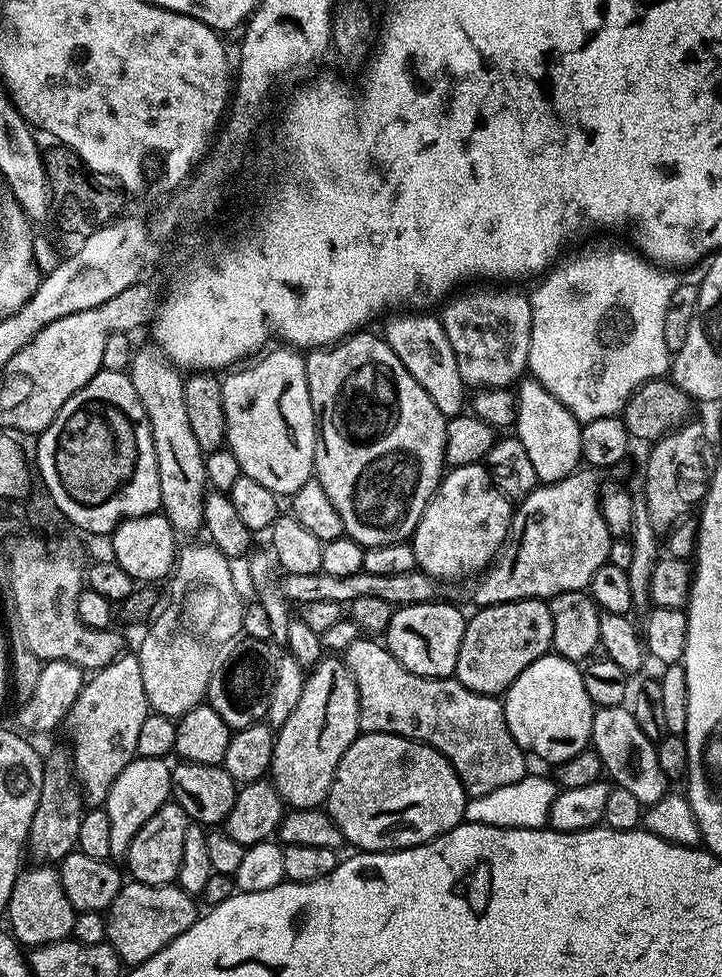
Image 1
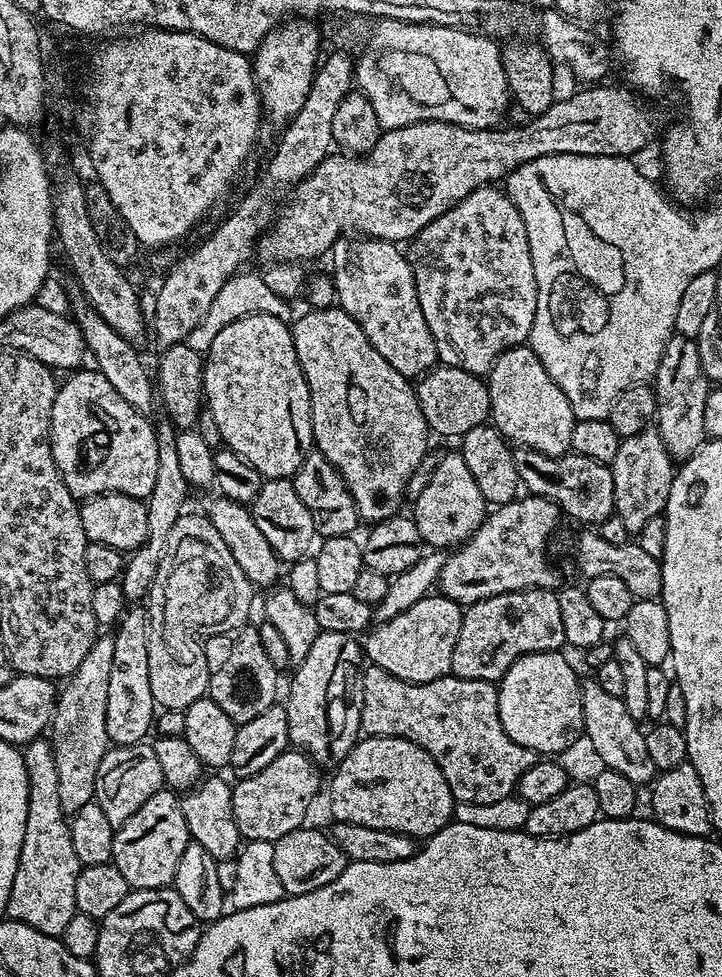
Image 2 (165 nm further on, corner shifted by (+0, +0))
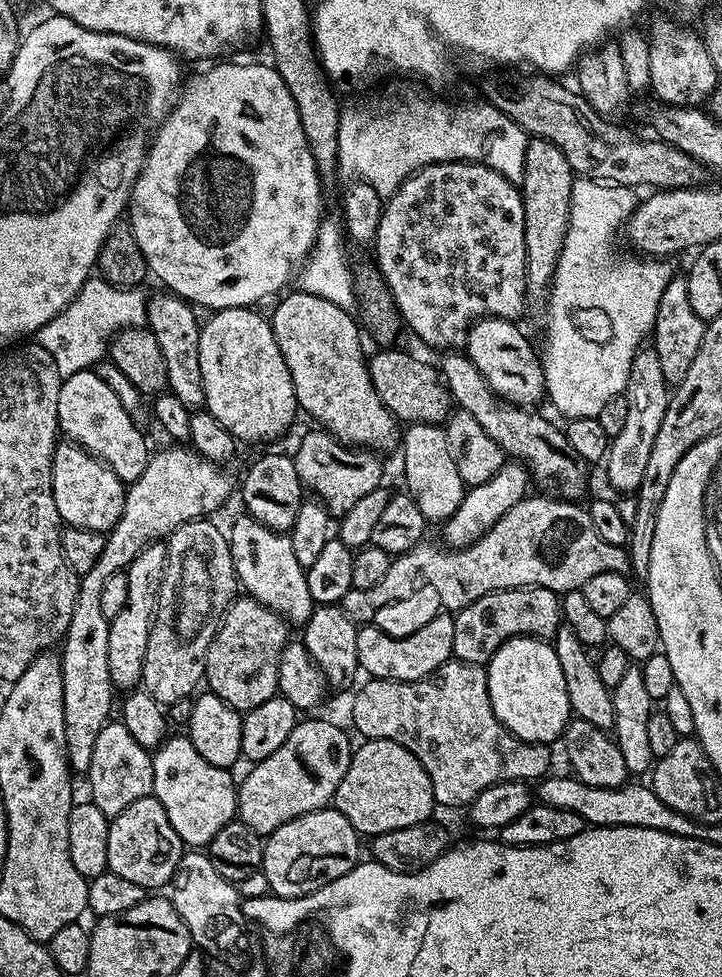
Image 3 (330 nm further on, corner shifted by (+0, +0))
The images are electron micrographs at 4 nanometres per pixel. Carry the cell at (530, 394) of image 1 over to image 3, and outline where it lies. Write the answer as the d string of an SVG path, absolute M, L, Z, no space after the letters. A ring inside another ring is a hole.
M485 318L476 321L468 331L466 354L478 366L482 378L492 387L495 396L510 404L536 406L545 399L544 366L539 355L532 353L519 323Z

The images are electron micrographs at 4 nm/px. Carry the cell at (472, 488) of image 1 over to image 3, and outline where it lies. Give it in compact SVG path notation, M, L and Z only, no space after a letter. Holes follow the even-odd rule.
M409 423L402 432L402 448L403 444L403 487L408 495L414 498L414 502L418 502L418 510L422 510L425 521L449 520L454 510L458 510L466 486L458 475L458 466L454 466L454 457L450 455L450 446L446 443L443 427L439 424Z

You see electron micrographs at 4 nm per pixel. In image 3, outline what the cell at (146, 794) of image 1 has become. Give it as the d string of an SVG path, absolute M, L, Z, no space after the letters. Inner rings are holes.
M109 722L98 734L98 742L94 742L94 758L90 762L86 780L92 791L91 803L96 804L102 814L110 818L122 814L130 802L138 802L138 798L152 795L152 752L134 742L124 723Z

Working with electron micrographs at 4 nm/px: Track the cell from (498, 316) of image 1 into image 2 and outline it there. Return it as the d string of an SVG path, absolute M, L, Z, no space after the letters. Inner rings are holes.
M496 186L476 188L466 198L455 204L450 210L443 212L438 218L434 218L417 236L413 236L406 248L406 255L412 273L414 274L414 286L418 294L418 306L422 306L422 314L426 318L426 326L434 334L436 343L436 355L441 365L460 367L472 375L481 378L487 377L488 371L494 366L494 362L506 350L521 347L527 341L534 326L534 314L538 306L538 290L534 278L534 262L530 262L530 242L526 242L526 226L522 222L522 214L514 206L514 202L508 197L507 191L500 192Z

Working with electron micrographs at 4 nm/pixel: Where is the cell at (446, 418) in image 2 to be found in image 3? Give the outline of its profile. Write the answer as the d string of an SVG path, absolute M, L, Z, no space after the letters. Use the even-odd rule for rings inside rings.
M382 350L369 357L368 373L379 398L401 423L441 425L451 413L451 396L435 365L430 366L402 350Z

